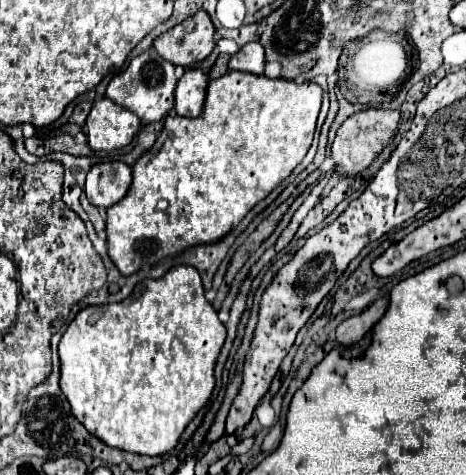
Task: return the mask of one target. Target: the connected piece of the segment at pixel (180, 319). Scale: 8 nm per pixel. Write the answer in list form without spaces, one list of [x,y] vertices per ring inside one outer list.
[[[176,266],[172,270],[168,270],[162,278],[152,280],[152,278],[144,278],[134,292],[118,302],[118,304],[102,304],[102,306],[86,306],[82,308],[76,318],[70,322],[70,326],[66,328],[66,332],[60,338],[58,344],[58,354],[62,358],[62,378],[60,378],[60,390],[66,396],[66,400],[70,402],[70,408],[74,412],[74,418],[78,418],[78,422],[90,432],[94,434],[98,440],[102,440],[106,446],[124,450],[124,452],[132,452],[132,454],[144,454],[144,456],[162,456],[170,450],[176,448],[184,428],[188,426],[188,422],[200,412],[200,408],[208,402],[212,390],[214,390],[214,366],[218,362],[220,350],[224,346],[226,340],[226,328],[224,324],[218,320],[218,312],[214,310],[214,306],[204,298],[204,286],[200,280],[198,270],[194,270],[194,266]]]

